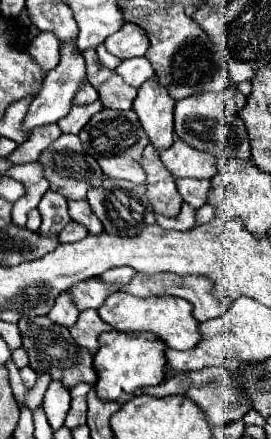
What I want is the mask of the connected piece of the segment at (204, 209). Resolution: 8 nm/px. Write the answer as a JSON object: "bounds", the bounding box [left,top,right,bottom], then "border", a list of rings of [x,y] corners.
{"bounds":[195,204,215,226],"border":[[[205,204],[205,206],[201,206],[201,208],[197,210],[197,214],[195,214],[195,224],[197,224],[197,226],[201,226],[201,224],[207,224],[207,222],[209,222],[209,220],[213,220],[213,218],[215,218],[213,206]]]}

